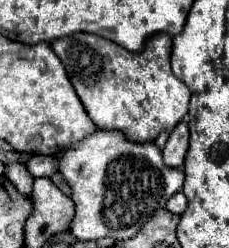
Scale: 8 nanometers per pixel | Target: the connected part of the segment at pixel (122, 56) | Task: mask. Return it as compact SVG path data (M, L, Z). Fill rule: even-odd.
M91 33L57 39L51 47L65 65L75 93L97 129L119 129L129 141L155 141L161 131L171 131L185 119L191 91L171 71L171 35L153 35L141 53L131 53Z

